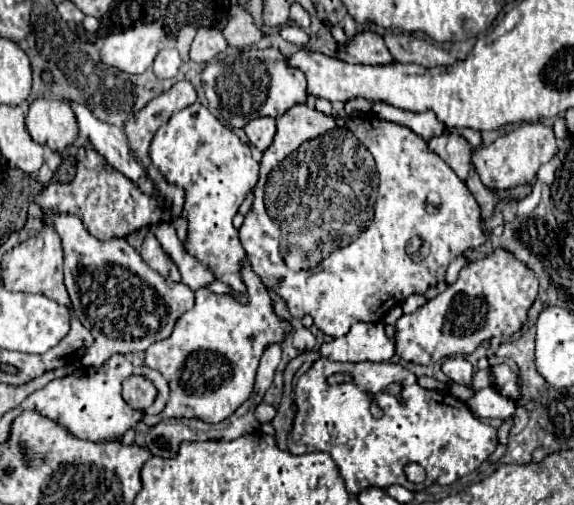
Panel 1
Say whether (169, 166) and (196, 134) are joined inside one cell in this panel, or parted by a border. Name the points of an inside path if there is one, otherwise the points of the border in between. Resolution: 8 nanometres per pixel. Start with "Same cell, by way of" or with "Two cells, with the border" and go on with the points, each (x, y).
Same cell, by way of (186, 154)

